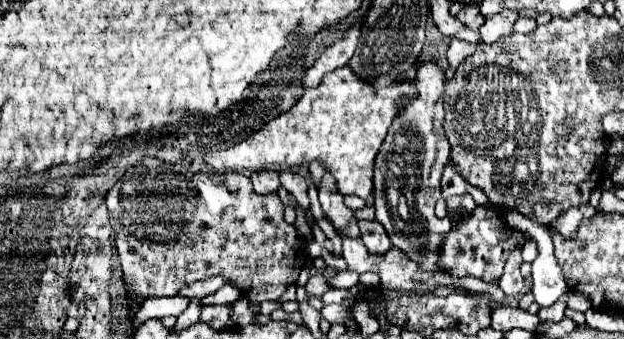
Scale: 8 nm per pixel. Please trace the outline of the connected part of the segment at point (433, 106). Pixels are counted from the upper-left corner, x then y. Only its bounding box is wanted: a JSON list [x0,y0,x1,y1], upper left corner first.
[373,62,451,272]

